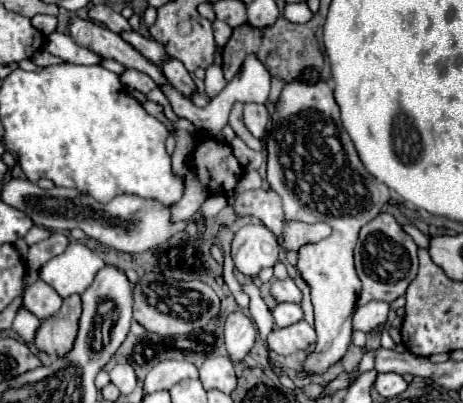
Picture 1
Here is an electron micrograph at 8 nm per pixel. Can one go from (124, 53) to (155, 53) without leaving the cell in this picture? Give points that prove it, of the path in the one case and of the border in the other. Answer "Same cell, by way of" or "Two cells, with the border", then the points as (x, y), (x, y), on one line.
Two cells, with the border (120, 33), (121, 38), (131, 44), (147, 60), (160, 65)

